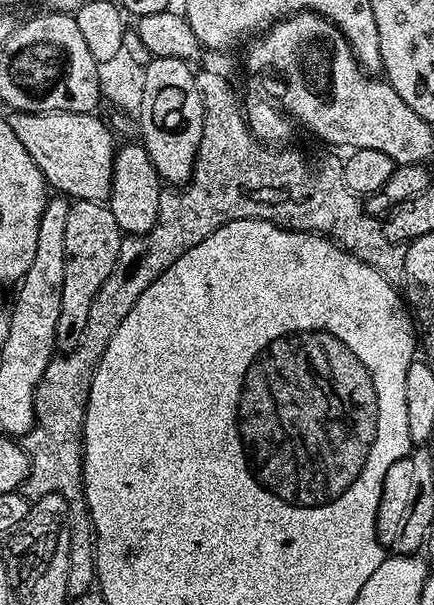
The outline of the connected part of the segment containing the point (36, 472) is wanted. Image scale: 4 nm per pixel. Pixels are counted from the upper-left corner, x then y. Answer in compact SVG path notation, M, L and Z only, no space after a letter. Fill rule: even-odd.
M200 68L195 74L195 82L203 96L203 134L191 179L182 191L160 192L159 218L151 230L142 237L124 236L119 258L109 279L105 279L101 291L97 291L91 301L87 329L77 347L68 352L72 352L68 357L56 356L45 367L45 375L41 375L35 389L35 426L21 441L27 451L27 458L31 461L31 474L21 486L24 498L38 499L50 493L60 493L72 514L88 512L87 497L83 494L83 420L87 414L87 400L95 368L99 365L99 356L105 351L109 339L113 339L113 331L121 327L121 319L129 315L133 303L137 303L145 287L152 285L173 262L185 255L185 251L189 251L189 247L197 247L201 239L213 235L217 227L233 223L237 219L261 219L282 225L284 229L320 233L323 237L331 238L346 253L352 253L354 257L361 259L361 263L369 263L369 267L373 267L373 271L381 274L389 284L396 287L404 284L406 248L389 243L389 239L385 239L383 234L380 218L372 217L366 212L364 202L347 190L342 164L334 165L327 161L314 169L297 150L258 141L251 134L246 120L241 119L241 105L235 102L235 93L221 74Z

